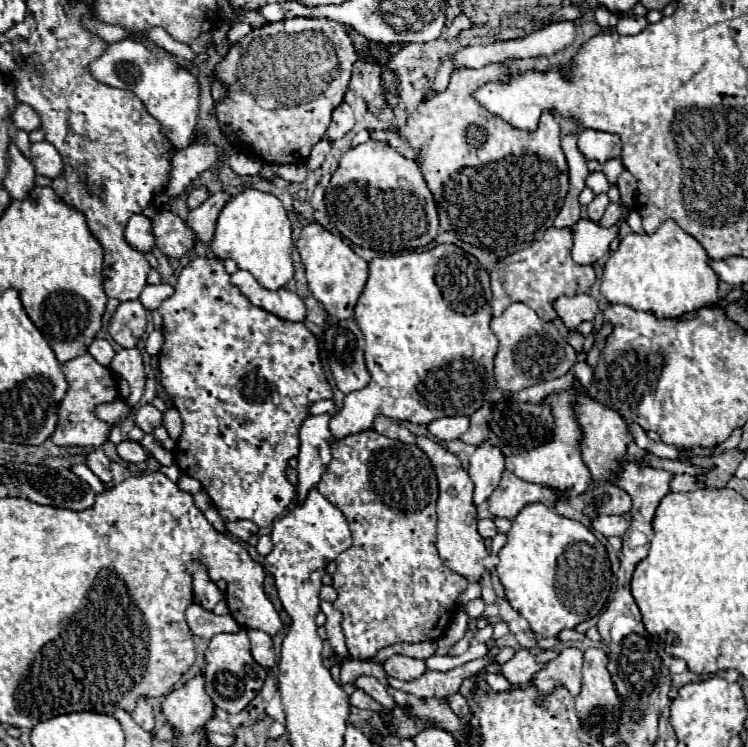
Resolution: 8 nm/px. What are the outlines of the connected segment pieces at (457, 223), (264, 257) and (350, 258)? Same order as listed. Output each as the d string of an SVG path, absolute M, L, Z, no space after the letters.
M490 64L480 70L464 68L452 74L448 88L422 102L398 130L400 138L418 152L416 162L434 196L440 228L454 232L462 242L482 246L500 260L540 240L546 228L554 224L568 194L568 164L560 148L560 126L552 114L542 114L538 130L526 134L506 126L502 118L494 118L472 100L470 94L478 90L482 82L488 82L490 78L506 78L506 74L508 72L500 64Z
M244 190L234 196L220 212L214 240L210 242L212 252L220 258L232 258L238 268L248 270L256 282L268 290L278 290L286 286L294 276L292 266L292 226L286 216L282 202L274 194Z
M312 222L308 224L298 242L296 248L302 256L302 264L306 268L306 278L308 278L308 288L312 296L324 306L328 316L336 320L346 320L354 316L354 306L358 302L360 292L364 290L366 278L368 278L368 264L356 256L348 244L342 242L342 238L330 234L324 230L320 224Z

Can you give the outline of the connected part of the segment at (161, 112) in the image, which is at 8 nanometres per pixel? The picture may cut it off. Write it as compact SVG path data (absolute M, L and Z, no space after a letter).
M126 38L108 44L106 50L88 64L88 72L102 84L134 92L146 110L160 122L164 136L174 144L176 150L184 150L192 142L198 120L200 84L194 74L174 62L172 54L162 48L150 50L144 42Z

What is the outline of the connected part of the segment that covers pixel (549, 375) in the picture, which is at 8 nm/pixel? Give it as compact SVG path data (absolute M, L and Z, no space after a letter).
M510 304L498 318L492 318L490 328L500 340L494 360L494 376L498 388L504 392L518 392L544 380L560 378L576 364L576 350L560 336L552 322L540 320L526 304Z

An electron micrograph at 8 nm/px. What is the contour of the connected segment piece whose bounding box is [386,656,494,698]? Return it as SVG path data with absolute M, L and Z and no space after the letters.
M484 656L484 658L478 658L478 660L466 662L458 668L454 668L454 670L448 670L448 672L430 672L430 670L426 670L420 678L410 680L410 682L386 676L386 686L404 690L404 692L414 694L418 698L448 698L448 696L458 692L464 678L478 674L484 666L488 666L492 662L494 660L490 656Z

